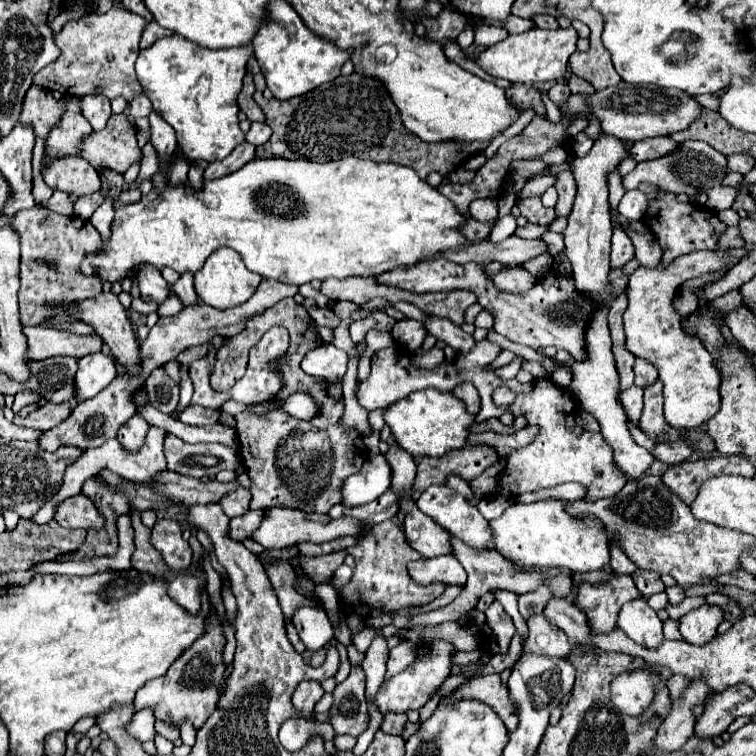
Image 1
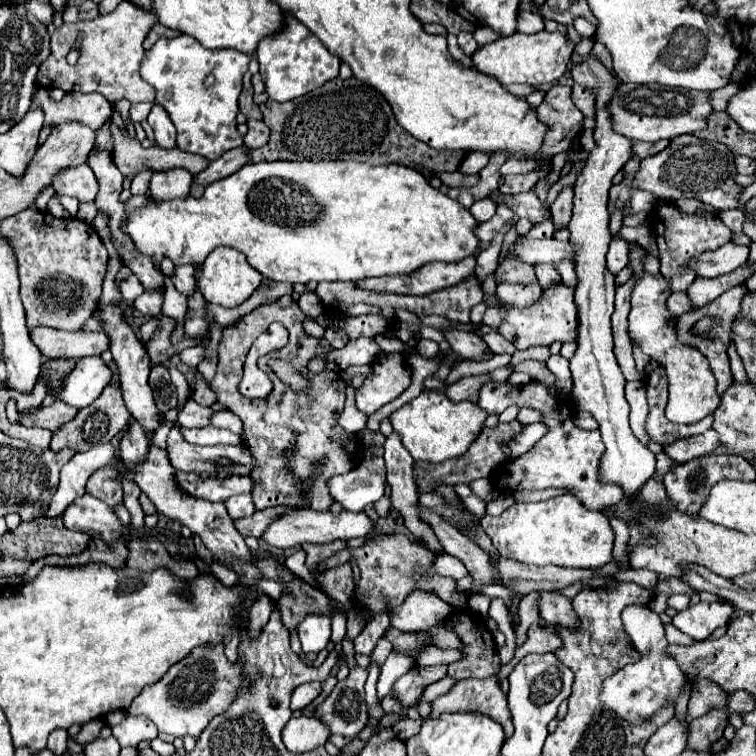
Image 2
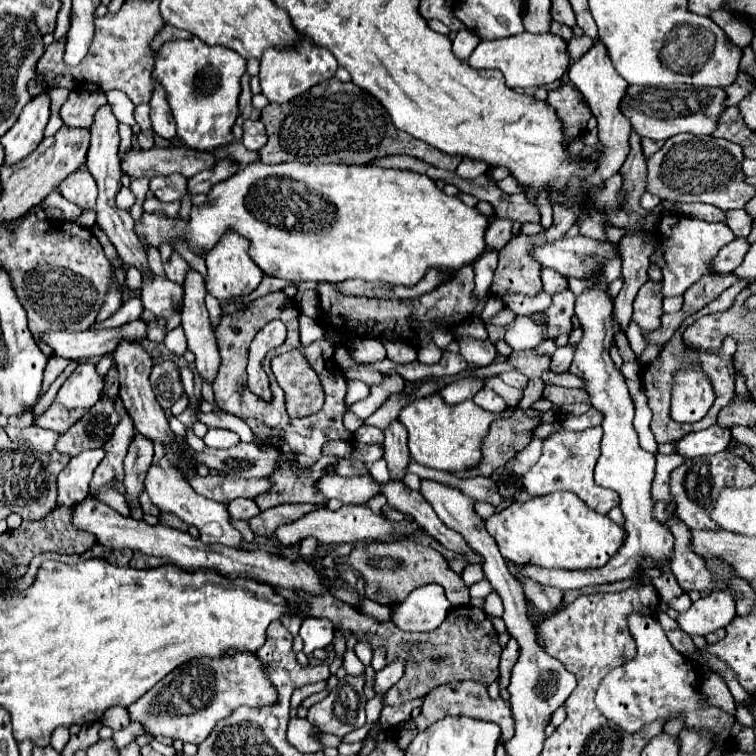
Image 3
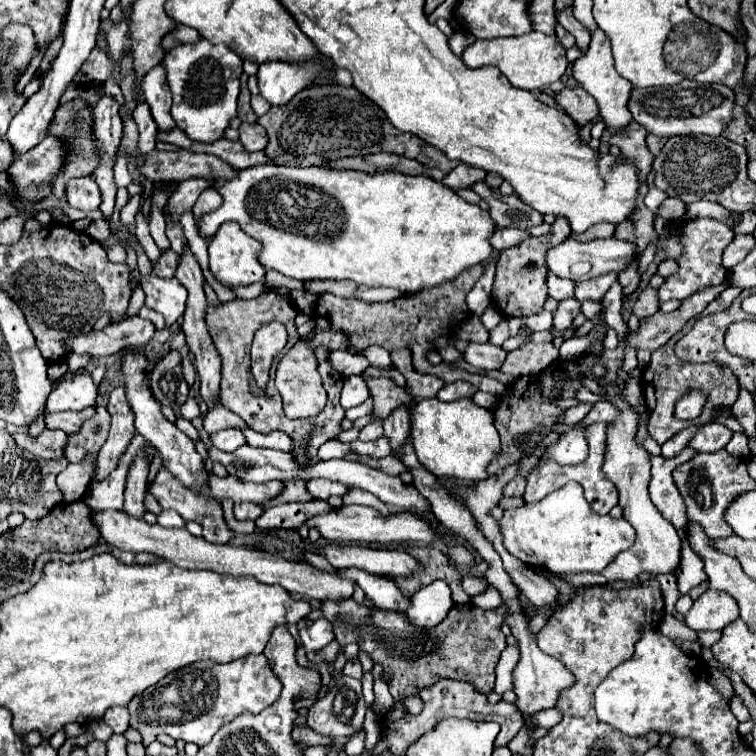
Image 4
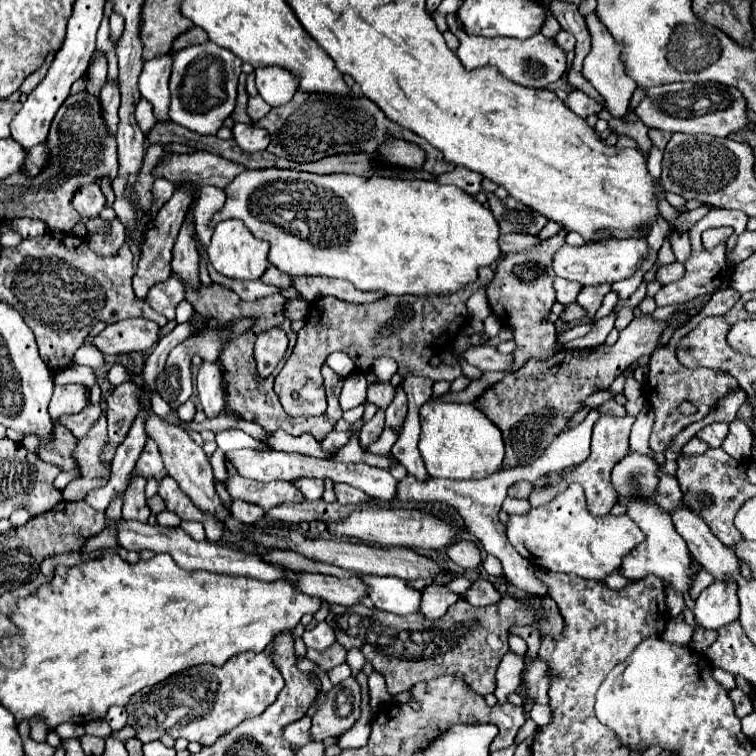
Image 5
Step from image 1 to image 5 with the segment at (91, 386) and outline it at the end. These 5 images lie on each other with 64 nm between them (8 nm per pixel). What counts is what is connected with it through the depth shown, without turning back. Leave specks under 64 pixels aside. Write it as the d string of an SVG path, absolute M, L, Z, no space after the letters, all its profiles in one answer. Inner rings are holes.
M68 384L68 386L54 386L54 394L50 400L50 416L52 420L60 420L64 414L76 414L86 406L84 386Z

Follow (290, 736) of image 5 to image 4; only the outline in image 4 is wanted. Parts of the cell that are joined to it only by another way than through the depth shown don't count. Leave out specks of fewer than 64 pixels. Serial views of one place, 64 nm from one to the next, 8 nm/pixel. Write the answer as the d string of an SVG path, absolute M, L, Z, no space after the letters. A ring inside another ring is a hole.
M306 724L292 728L292 740L294 740L296 744L308 744L308 746L314 746L314 744L332 744L332 738L316 734L316 732L314 732L310 726L306 726Z

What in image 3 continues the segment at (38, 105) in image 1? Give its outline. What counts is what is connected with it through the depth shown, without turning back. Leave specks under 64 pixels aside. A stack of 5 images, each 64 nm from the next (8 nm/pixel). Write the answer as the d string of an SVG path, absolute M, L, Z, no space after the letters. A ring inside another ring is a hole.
M72 90L60 110L60 116L69 127L89 128L94 120L96 108L100 108L102 104L106 104L106 96L100 90Z

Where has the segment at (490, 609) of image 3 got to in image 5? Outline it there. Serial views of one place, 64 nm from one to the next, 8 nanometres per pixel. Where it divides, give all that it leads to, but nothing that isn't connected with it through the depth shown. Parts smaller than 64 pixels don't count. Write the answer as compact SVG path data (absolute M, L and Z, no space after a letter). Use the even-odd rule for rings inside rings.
M478 578L464 592L464 600L472 606L488 606L488 604L494 604L496 600L500 600L500 592L488 580Z

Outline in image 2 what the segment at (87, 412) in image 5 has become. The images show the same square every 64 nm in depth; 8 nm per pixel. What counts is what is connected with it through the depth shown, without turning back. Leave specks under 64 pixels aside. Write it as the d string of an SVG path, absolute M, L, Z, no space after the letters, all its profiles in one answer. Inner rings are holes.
M54 400L50 406L42 406L22 418L24 426L38 426L38 428L48 428L52 432L60 430L68 420L72 420L78 414L78 408L66 406L58 400Z

